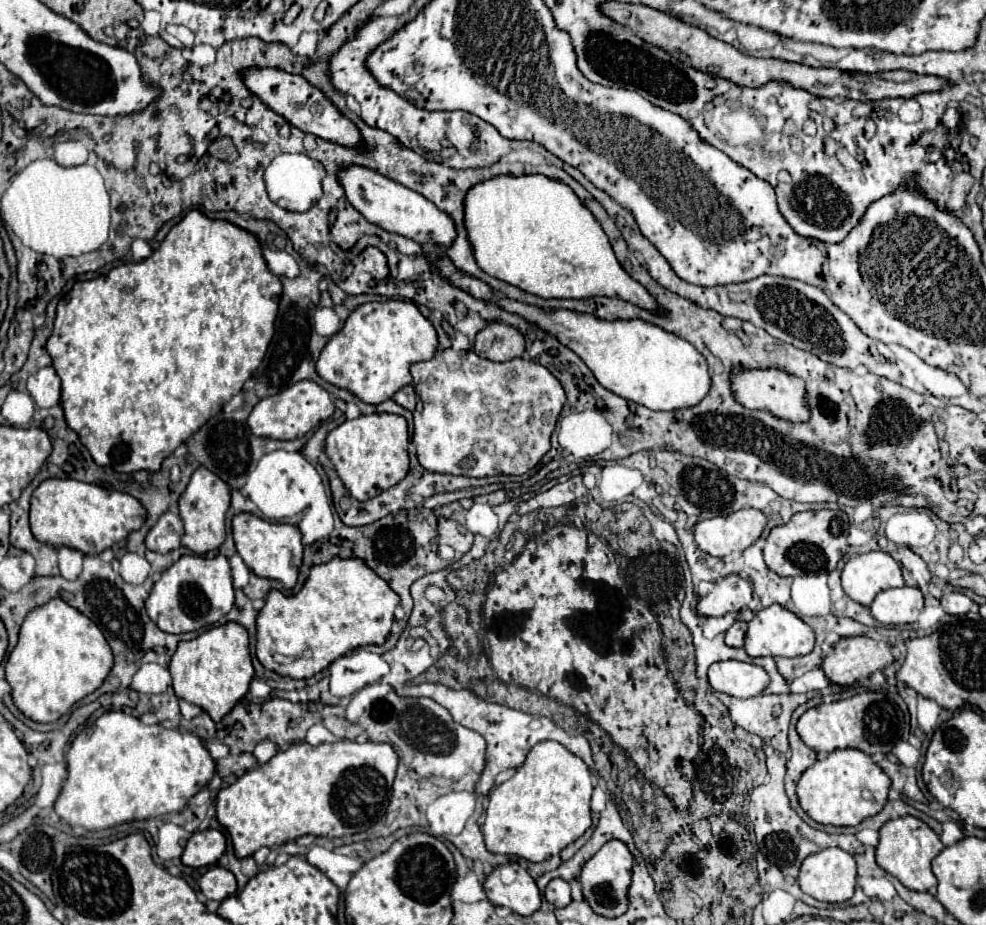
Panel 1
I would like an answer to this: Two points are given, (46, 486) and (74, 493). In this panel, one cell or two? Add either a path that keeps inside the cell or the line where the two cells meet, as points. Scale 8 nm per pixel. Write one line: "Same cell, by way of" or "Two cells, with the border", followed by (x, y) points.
Same cell, by way of (60, 485)

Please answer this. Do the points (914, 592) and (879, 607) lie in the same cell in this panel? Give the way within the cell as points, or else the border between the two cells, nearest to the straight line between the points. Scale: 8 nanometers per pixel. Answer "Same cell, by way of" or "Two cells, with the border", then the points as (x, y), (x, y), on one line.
Same cell, by way of (897, 606)

